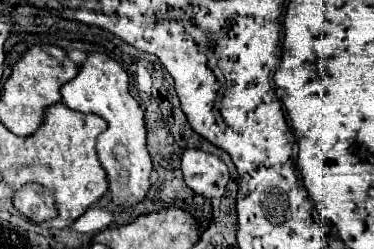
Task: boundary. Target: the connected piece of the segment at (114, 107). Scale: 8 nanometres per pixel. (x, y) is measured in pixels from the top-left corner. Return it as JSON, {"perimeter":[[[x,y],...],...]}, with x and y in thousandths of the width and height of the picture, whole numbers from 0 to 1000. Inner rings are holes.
{"perimeter":[[[238,217],[227,265],[211,273],[211,305],[163,353],[168,410],[206,450],[249,450],[286,482],[286,522],[259,554],[259,635],[286,691],[291,787],[313,843],[350,843],[388,803],[404,731],[398,699],[409,683],[393,610],[393,522],[382,482],[382,442],[372,410],[345,378],[340,289],[281,217]]]}

